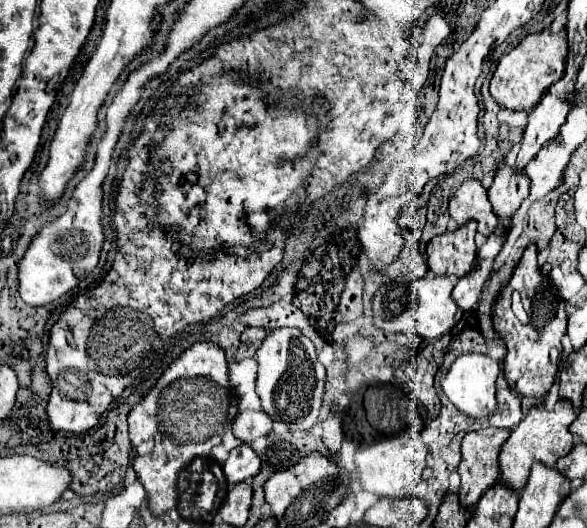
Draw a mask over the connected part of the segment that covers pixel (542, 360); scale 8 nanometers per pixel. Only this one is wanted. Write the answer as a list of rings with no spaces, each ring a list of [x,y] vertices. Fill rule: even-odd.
[[[527,246],[527,250],[523,252],[523,258],[517,270],[513,272],[509,286],[505,286],[505,292],[501,292],[501,298],[497,298],[497,314],[493,316],[493,320],[495,320],[495,330],[507,342],[507,356],[505,356],[507,386],[519,396],[545,398],[559,372],[563,354],[561,338],[565,334],[567,314],[565,314],[565,302],[555,296],[555,292],[547,284],[547,278],[543,278],[539,272],[535,246]],[[515,290],[521,294],[523,306],[531,318],[529,326],[523,326],[511,310],[511,294]]]

